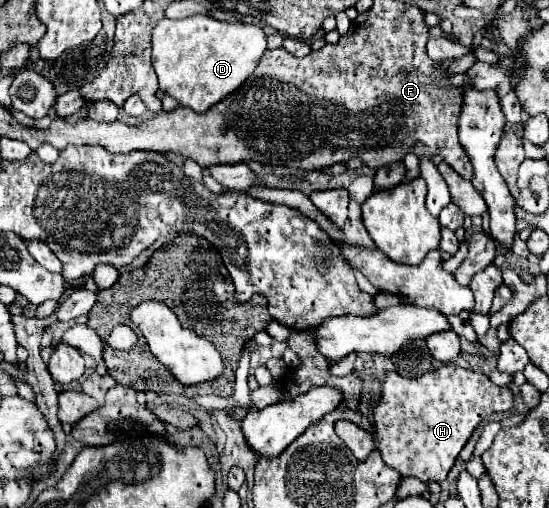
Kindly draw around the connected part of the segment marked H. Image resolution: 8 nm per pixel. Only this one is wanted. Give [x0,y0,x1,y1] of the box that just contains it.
[336,364,514,484]

